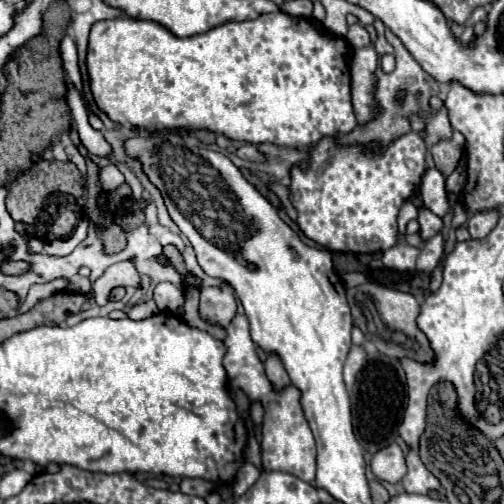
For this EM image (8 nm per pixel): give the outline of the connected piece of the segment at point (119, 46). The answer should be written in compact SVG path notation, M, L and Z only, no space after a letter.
M274 11L274 13L264 13L258 19L250 21L228 21L222 23L202 35L192 35L192 37L176 37L168 27L156 23L156 21L146 21L146 19L134 19L134 17L116 17L108 21L98 21L92 27L90 41L88 41L90 55L86 59L88 63L88 73L90 73L90 87L96 99L98 109L102 109L112 121L124 125L130 123L132 127L142 127L142 129L154 129L156 123L162 125L164 129L208 129L212 133L222 133L232 141L242 141L242 143L274 143L278 147L286 149L308 149L314 147L322 137L330 135L346 135L356 127L356 117L352 109L352 95L350 95L350 65L346 63L346 37L340 35L330 35L318 21L312 17L294 17L284 11Z

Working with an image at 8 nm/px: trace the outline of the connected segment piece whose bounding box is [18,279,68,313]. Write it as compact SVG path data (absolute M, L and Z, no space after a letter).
M56 279L56 281L44 283L44 285L34 285L34 287L30 287L28 297L24 299L24 303L20 305L20 309L18 309L18 311L20 311L20 313L26 313L26 311L28 311L28 309L32 309L36 303L40 303L40 301L44 301L44 299L52 297L54 293L62 291L66 285L68 285L68 281L66 281L66 279Z

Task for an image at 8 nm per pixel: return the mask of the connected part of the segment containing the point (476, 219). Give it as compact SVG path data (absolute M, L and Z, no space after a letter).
M494 209L476 213L474 217L470 217L470 221L468 221L468 231L470 231L472 239L484 239L484 237L494 229L496 221L498 221L498 213L496 213Z

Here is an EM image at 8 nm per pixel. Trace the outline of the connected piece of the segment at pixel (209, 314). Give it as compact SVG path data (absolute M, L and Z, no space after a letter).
M230 283L222 287L204 287L200 291L200 315L210 323L226 327L236 315L236 295Z

